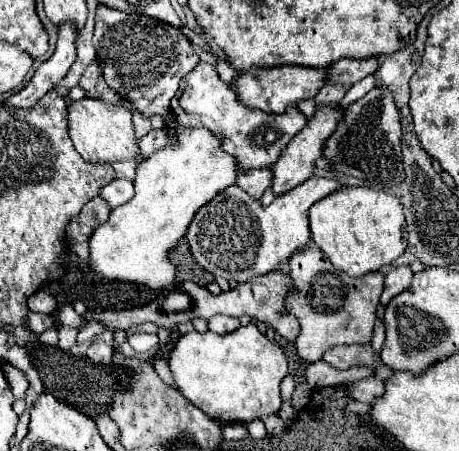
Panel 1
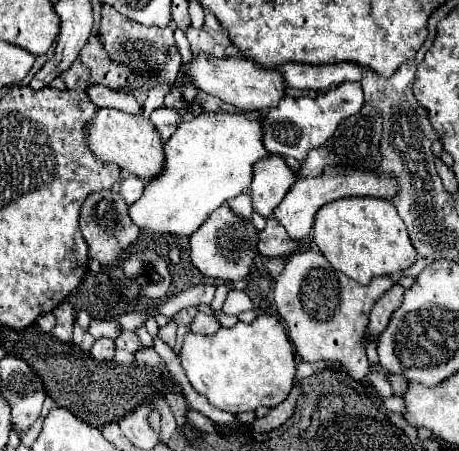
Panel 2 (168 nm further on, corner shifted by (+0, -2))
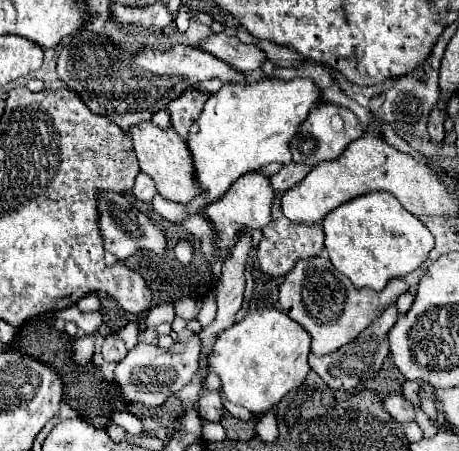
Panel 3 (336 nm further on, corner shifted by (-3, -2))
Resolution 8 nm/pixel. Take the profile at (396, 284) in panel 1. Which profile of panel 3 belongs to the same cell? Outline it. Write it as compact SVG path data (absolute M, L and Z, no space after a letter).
M392 304L366 330L362 330L362 334L354 342L350 342L348 346L342 346L340 350L336 350L334 354L328 354L328 356L314 356L314 354L310 354L310 358L308 358L310 368L330 388L350 390L350 388L358 386L364 378L372 378L382 368L382 362L388 356L388 338L386 336L390 332L390 328L396 324L396 320L398 320L398 308L396 308L396 304Z

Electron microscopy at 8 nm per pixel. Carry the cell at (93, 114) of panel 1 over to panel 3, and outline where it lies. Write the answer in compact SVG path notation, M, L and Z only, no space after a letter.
M138 122L126 134L132 142L132 152L136 154L140 170L156 182L160 196L176 202L190 202L190 198L198 194L198 188L194 186L194 166L190 164L186 142L176 134L174 128L162 130L152 122Z

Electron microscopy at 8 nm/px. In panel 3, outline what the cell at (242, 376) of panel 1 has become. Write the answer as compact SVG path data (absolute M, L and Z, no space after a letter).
M258 308L256 312L248 314L242 322L236 322L232 328L218 334L212 352L206 356L206 372L214 372L220 376L222 388L220 392L230 400L232 404L244 406L246 410L254 414L262 414L272 410L288 392L302 386L310 366L308 366L308 354L310 354L310 336L302 326L298 326L294 320L290 320L284 312L276 308Z

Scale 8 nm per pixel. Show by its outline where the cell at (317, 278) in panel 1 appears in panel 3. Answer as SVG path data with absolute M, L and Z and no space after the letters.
M314 256L294 264L280 286L278 298L282 310L310 334L312 352L316 356L326 356L352 342L378 314L382 314L382 308L394 304L398 294L404 290L408 290L408 284L402 278L390 280L380 292L356 288L342 272L332 266L328 258Z

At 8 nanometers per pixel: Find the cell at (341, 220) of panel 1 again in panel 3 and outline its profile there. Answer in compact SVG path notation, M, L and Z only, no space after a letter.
M386 192L364 194L334 208L322 222L324 246L336 270L346 274L356 288L382 290L388 280L416 270L434 248L432 234Z

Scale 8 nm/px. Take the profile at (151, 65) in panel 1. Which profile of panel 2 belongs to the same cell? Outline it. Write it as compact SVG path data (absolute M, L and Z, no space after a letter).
M111 6L101 8L101 28L99 36L105 44L107 54L117 60L127 64L129 68L137 72L159 72L159 66L165 64L167 50L175 44L173 40L173 30L167 28L157 28L157 26L143 26L139 22L131 22L131 18L115 12Z

